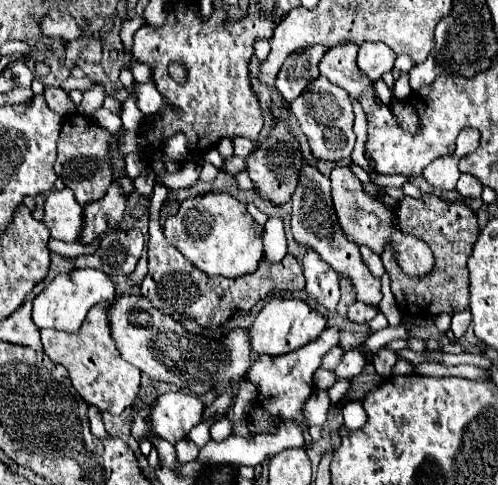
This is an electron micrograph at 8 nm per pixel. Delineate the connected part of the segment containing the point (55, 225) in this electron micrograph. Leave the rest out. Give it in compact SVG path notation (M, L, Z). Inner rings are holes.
M70 188L54 190L44 202L44 218L50 236L64 242L76 242L82 230L82 206L74 200Z

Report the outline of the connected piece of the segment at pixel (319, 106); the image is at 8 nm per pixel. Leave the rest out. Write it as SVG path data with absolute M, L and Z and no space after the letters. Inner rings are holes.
M320 76L296 100L290 102L290 110L300 120L300 128L310 142L310 150L314 158L334 162L350 156L356 142L356 136L352 132L354 112L352 112L352 102L346 96L346 92L342 92L342 88L330 84L324 76Z

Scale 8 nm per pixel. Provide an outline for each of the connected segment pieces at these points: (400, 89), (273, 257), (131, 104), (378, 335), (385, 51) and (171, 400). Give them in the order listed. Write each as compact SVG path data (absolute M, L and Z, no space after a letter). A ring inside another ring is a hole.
M402 72L402 74L398 76L398 80L394 82L392 92L394 92L394 96L396 96L396 98L400 98L400 100L406 100L406 98L412 94L410 84L408 84L408 74L406 74L406 72Z
M272 216L264 224L264 254L268 262L280 262L286 254L284 220L280 216Z
M130 98L130 100L126 100L124 104L124 112L122 112L122 122L124 122L124 128L126 130L138 130L138 122L142 122L142 118L144 118L144 114L138 110L138 106L136 106L136 100L134 98Z
M402 325L396 327L388 326L387 328L376 331L368 336L364 342L364 347L368 351L375 352L395 339L409 338L407 328Z
M364 42L358 52L358 66L370 80L378 80L384 72L394 68L394 58L396 54L386 44Z
M166 392L156 400L154 416L150 424L154 424L154 432L176 444L184 440L196 424L202 422L204 404L198 396L184 394L184 392Z

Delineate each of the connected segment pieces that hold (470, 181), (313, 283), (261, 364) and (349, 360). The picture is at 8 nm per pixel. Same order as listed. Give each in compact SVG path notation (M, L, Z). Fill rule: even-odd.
M462 174L456 182L456 192L462 196L462 198L478 198L482 194L482 184L470 176L470 174Z
M310 248L304 258L304 278L306 292L328 308L328 312L336 312L336 304L340 300L340 276L316 252L310 252Z
M326 328L316 340L312 340L310 344L306 344L306 346L294 350L294 352L274 356L274 358L268 358L268 356L256 358L250 372L248 372L248 378L260 388L260 404L268 410L268 414L282 416L282 418L288 416L288 420L300 422L300 424L304 422L304 446L306 448L310 448L314 444L314 440L308 434L308 424L306 424L302 410L304 410L306 400L310 398L310 394L314 390L312 376L320 368L324 354L338 344L338 334L340 332L336 328Z
M348 350L348 352L344 352L342 362L334 370L336 378L354 378L364 370L366 364L368 364L368 358L364 354L360 354L358 350Z

